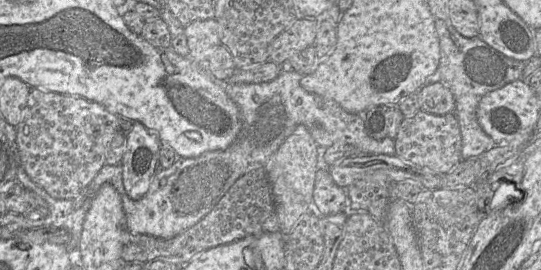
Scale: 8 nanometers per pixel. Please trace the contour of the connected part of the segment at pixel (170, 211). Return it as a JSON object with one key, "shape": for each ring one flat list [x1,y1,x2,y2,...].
{"shape":[[287,66,287,67,284,67,283,70,281,71,281,73,272,81,263,82,263,83,226,84,225,85,226,93,232,99,232,101,234,101,235,104,238,106,238,108,240,110,240,114,241,114,241,119,242,119,242,128,241,128,241,131,240,131,238,137,236,138,236,140,226,149,208,151,208,152,205,152,197,157,178,157,176,159,176,161,170,167,160,168,153,176,147,193,139,200,133,200,126,194,124,186,123,186,123,176,122,176,121,164,109,165,106,163,102,166,102,168,99,170,99,172,96,174,96,176,94,177,92,182,87,187,87,188,91,188,91,195,85,200,85,202,83,204,77,204,76,202,73,202,73,200,71,200,71,199,53,198,41,186,34,183,30,179,30,177,27,175,27,173,24,169,24,166,21,162,19,151,18,151,18,153,16,153,16,163,17,163,16,181,18,183,20,183,25,189,32,191,34,194,41,197,47,203,48,209,49,209,49,214,48,214,48,216,43,216,43,217,47,217,47,225,50,225,50,226,45,226,45,227,63,228,63,229,67,230,70,234,70,242,68,243,67,247,69,247,70,250,73,250,73,249,78,248,78,244,80,241,81,232,82,232,82,228,83,228,84,218,85,218,85,215,90,207,91,201,103,184,110,183,111,185,113,185,113,187,116,189,116,191,120,195,121,201,122,201,122,207,123,207,123,210,125,213,125,228,127,230,131,231,132,233,147,234,147,235,151,235,151,236,154,236,157,238,171,238,171,237,174,237,174,236,180,234,181,232,187,230,188,228,192,227,197,222,199,222,205,215,207,215,219,203,219,201,227,193,227,191,231,188,231,186,235,183,235,181,251,165,253,165,253,164,266,165,269,158,278,150,278,148,285,141,285,139,288,136,290,136,292,134,292,132,295,130,295,128,300,124,303,124,308,128,311,136,313,137,313,139,315,140,315,142,318,146,328,148,331,145,333,145,334,143,348,143,348,144,351,144,351,145,357,147,361,152,366,153,366,154,371,154,371,155,377,155,377,154,394,155,395,154,395,144,394,144,394,140,392,138,388,137,388,138,384,138,382,140,376,140,376,139,370,137,366,131,365,124,364,124,360,114,351,113,351,112,343,109,337,102,335,102,333,100,329,100,329,99,323,98,321,96,311,94,310,92,308,92,307,90,305,90,302,87,302,85,301,85,302,77,303,77,303,74,301,74,293,69,290,69]]}

